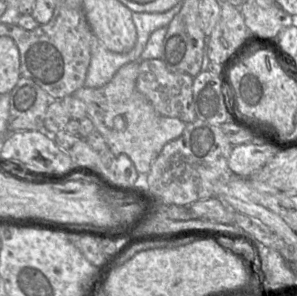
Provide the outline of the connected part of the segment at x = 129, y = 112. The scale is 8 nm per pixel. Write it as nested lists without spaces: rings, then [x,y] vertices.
[[[130,62],[123,65],[106,85],[100,88],[84,86],[73,96],[86,104],[88,117],[104,137],[111,152],[114,155],[126,154],[138,174],[148,174],[164,146],[182,135],[186,123],[175,117],[163,116],[155,110],[136,88],[138,73],[139,62]]]

